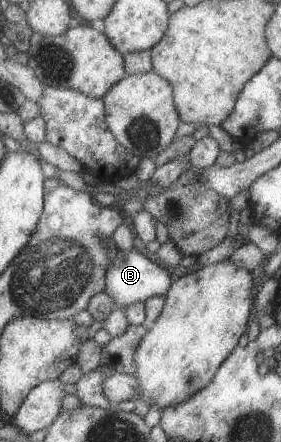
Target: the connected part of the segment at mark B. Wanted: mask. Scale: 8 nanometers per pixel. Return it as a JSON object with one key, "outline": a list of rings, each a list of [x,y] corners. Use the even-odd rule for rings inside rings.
{"outline":[[[116,248],[112,262],[108,264],[106,274],[104,274],[104,292],[112,300],[113,308],[121,308],[136,302],[144,303],[144,300],[152,296],[165,296],[171,286],[170,282],[172,280],[168,272],[156,262],[148,260],[146,256],[134,249],[123,251]]]}

